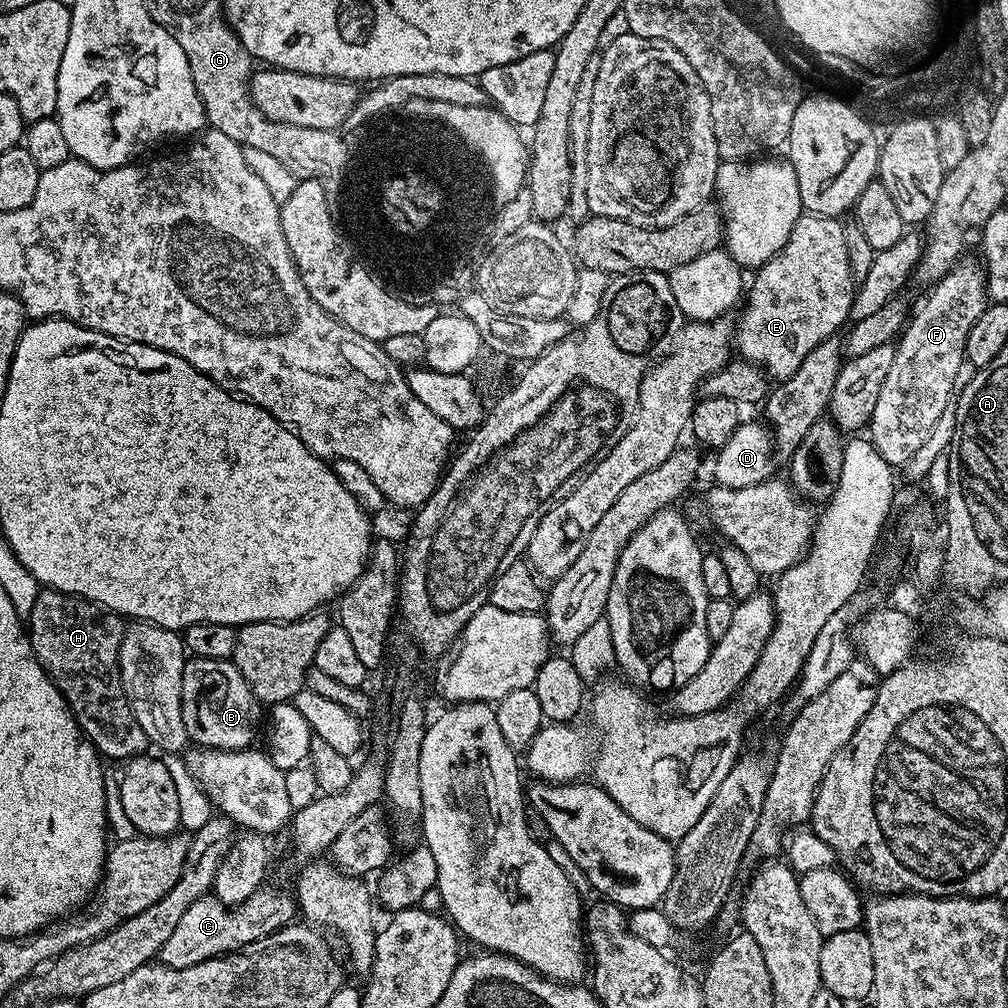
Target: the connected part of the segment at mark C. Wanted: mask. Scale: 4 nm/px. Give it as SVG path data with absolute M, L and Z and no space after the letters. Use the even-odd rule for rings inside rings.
M262 886L257 892L250 894L246 902L235 906L222 903L215 894L198 898L198 902L194 902L194 906L190 906L190 910L182 914L182 919L178 921L178 926L174 926L170 938L166 938L158 957L159 963L171 968L198 966L216 956L235 952L246 944L266 938L279 928L287 928L298 916L298 905L293 893L268 887Z

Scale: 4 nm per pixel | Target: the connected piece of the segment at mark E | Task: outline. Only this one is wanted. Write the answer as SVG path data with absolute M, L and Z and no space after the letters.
M802 214L794 222L794 230L790 230L786 246L770 262L755 269L753 276L756 277L751 277L740 324L738 320L734 328L734 348L749 363L761 365L773 381L781 382L795 374L802 360L819 343L837 335L851 314L854 279L846 252L844 224L835 216Z

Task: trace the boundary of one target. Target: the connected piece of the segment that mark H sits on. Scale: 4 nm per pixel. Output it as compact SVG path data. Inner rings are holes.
M41 590L38 602L34 602L32 615L27 617L26 628L32 641L32 653L36 661L48 671L48 677L56 683L58 690L66 698L68 707L80 723L80 731L96 747L101 757L119 762L133 760L136 756L145 755L150 745L138 718L134 718L132 708L124 693L120 681L120 643L124 637L126 624L114 612L109 612L78 596L67 596L64 592Z

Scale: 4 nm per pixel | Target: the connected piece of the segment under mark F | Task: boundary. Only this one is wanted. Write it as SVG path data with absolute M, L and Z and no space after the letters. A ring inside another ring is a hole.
M961 259L955 268L951 268L942 279L931 285L929 292L932 293L925 298L924 305L913 316L911 313L895 345L894 366L890 366L886 382L882 382L882 391L878 393L878 406L874 406L872 420L866 429L876 452L893 466L903 466L908 459L916 455L922 444L930 438L942 410L953 403L954 378L957 377L958 366L966 360L966 338L970 338L970 329L990 303L984 268L977 261L975 264L968 259Z

